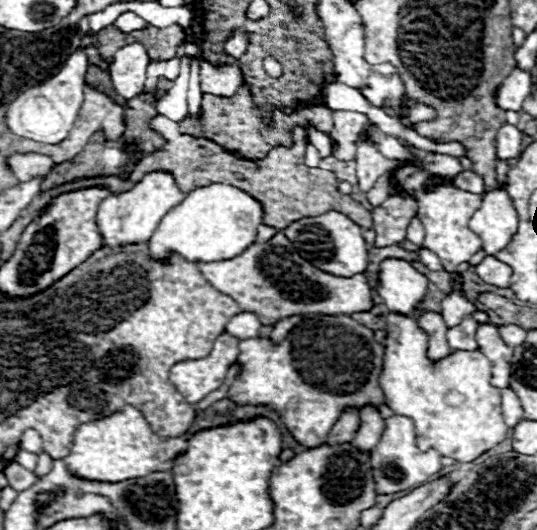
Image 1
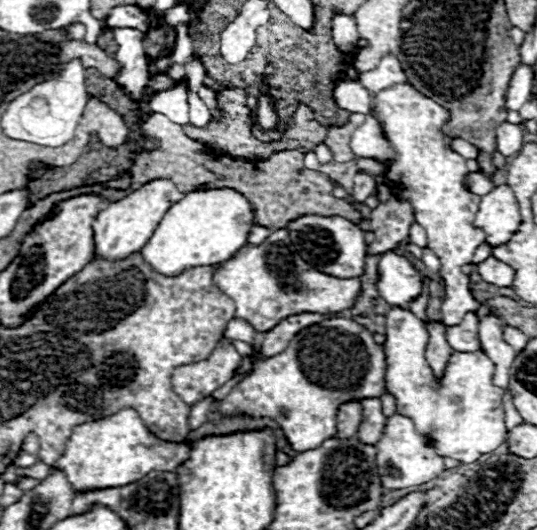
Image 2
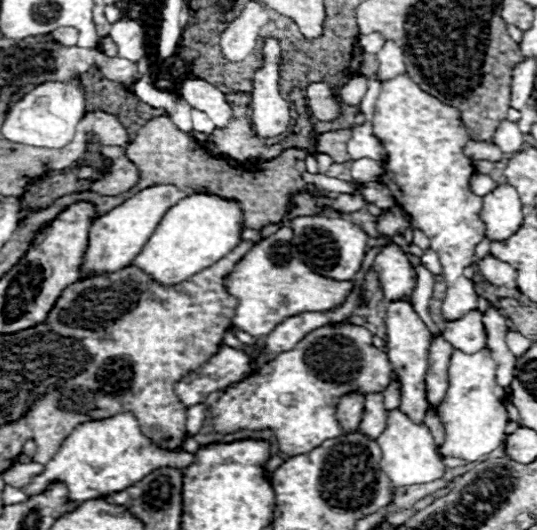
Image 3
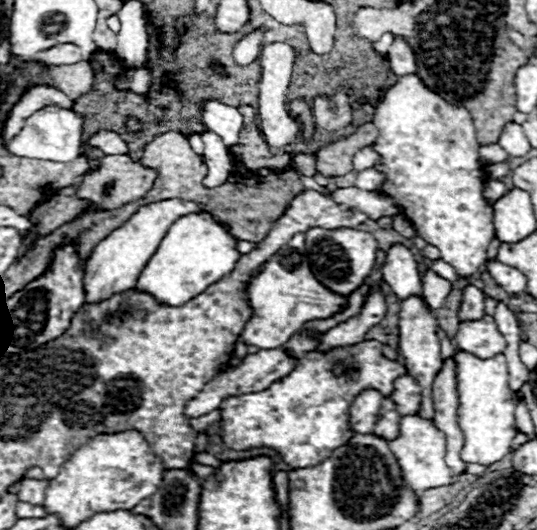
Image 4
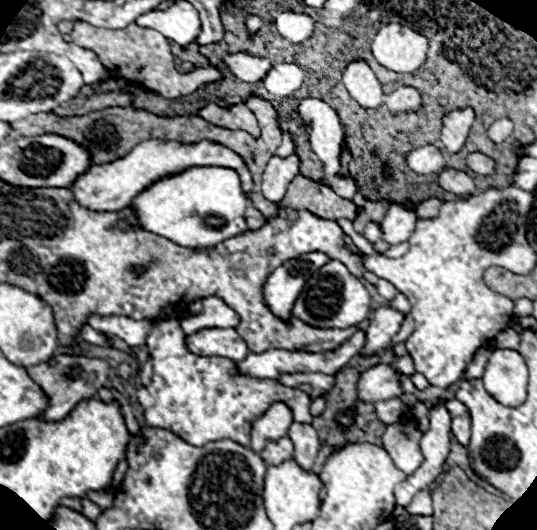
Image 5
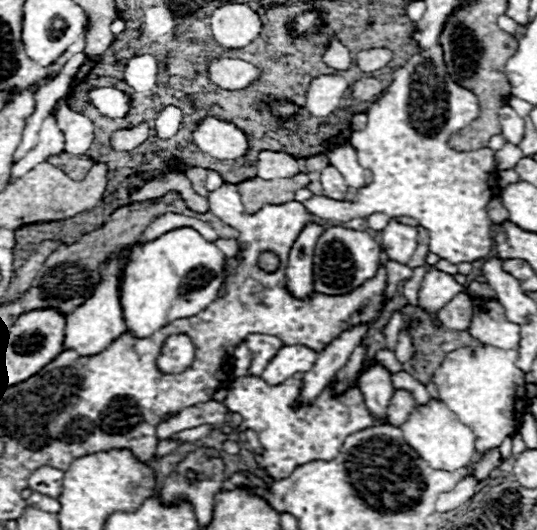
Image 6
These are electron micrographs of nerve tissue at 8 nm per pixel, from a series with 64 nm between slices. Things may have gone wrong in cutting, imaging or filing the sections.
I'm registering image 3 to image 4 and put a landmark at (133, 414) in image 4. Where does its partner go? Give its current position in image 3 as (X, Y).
(122, 402)

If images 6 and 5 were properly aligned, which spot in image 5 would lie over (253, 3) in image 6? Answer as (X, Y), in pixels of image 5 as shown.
(424, 42)

